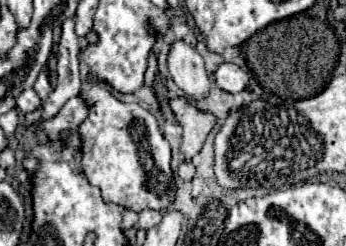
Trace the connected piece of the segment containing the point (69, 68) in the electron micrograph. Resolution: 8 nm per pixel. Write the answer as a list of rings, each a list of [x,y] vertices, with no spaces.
[[[74,19],[62,23],[62,39],[58,45],[58,83],[44,103],[42,119],[54,117],[60,107],[80,93],[80,39],[74,33]]]

